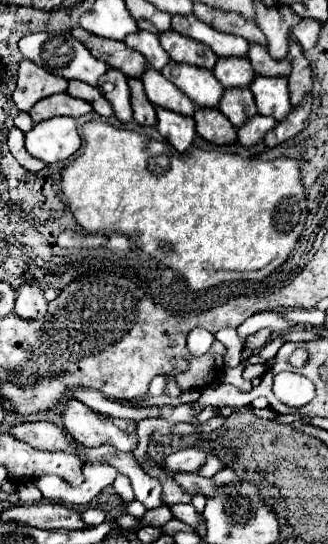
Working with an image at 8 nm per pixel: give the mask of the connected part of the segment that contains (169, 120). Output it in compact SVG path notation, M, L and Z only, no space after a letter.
M157 109L157 129L179 153L187 151L195 137L193 117L183 117L181 113L171 113L169 109Z

